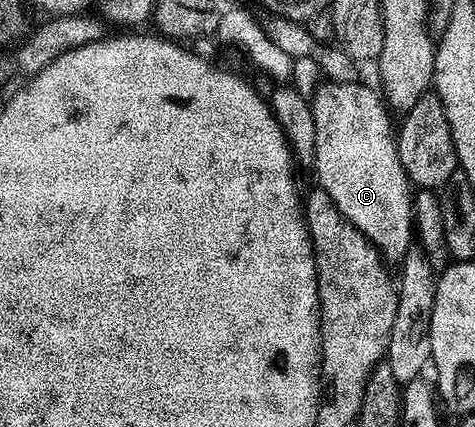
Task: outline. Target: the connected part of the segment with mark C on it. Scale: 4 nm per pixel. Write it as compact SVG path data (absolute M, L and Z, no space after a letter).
M351 81L350 83L328 83L325 84L316 93L312 101L312 114L314 115L314 131L316 132L316 158L312 167L314 172L316 172L316 177L318 180L319 188L326 191L326 195L330 195L330 199L338 207L338 211L342 211L342 215L346 218L353 227L358 231L362 231L362 235L366 235L366 239L370 244L372 244L378 252L380 252L381 257L384 258L385 262L400 263L403 261L405 256L407 256L409 250L412 248L414 243L414 226L412 223L412 184L405 174L405 168L402 167L400 152L396 146L396 138L398 136L397 130L394 128L394 121L392 121L388 116L390 116L390 110L381 94L376 93L371 89L370 86L364 85L365 83L357 83Z

